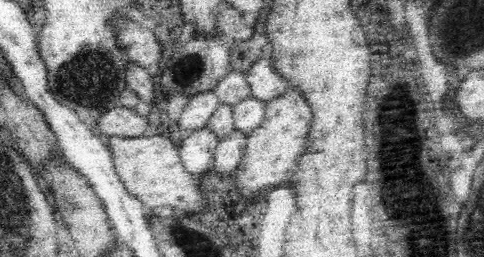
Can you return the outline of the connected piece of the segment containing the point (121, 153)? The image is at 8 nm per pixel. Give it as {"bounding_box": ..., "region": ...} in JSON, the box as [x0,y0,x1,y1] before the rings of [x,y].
{"bounding_box":[110,135,211,213],"region":[[[145,135],[137,137],[110,136],[113,146],[113,163],[125,188],[141,200],[142,205],[171,207],[177,212],[207,213],[211,203],[207,193],[201,189],[204,174],[189,172],[181,160],[180,149],[169,139],[169,135]]]}

